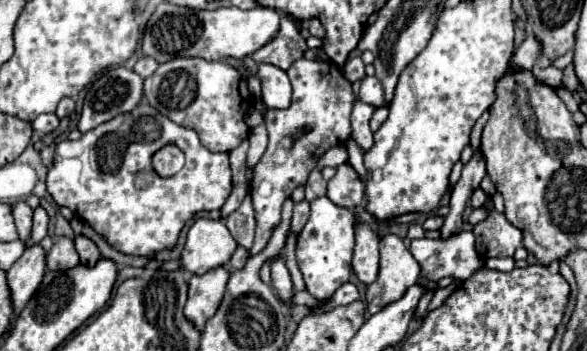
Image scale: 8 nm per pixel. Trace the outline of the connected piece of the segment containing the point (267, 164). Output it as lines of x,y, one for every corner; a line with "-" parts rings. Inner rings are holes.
298,59
290,65
288,77
292,83
292,103
288,109
270,109
264,117
268,129
268,147
260,163
254,167
252,207
256,213
256,239
250,255
260,253
274,227
280,223
284,201
300,185
308,183
308,175
316,169
320,157
350,139
350,111
356,101
352,83
342,75
334,61

